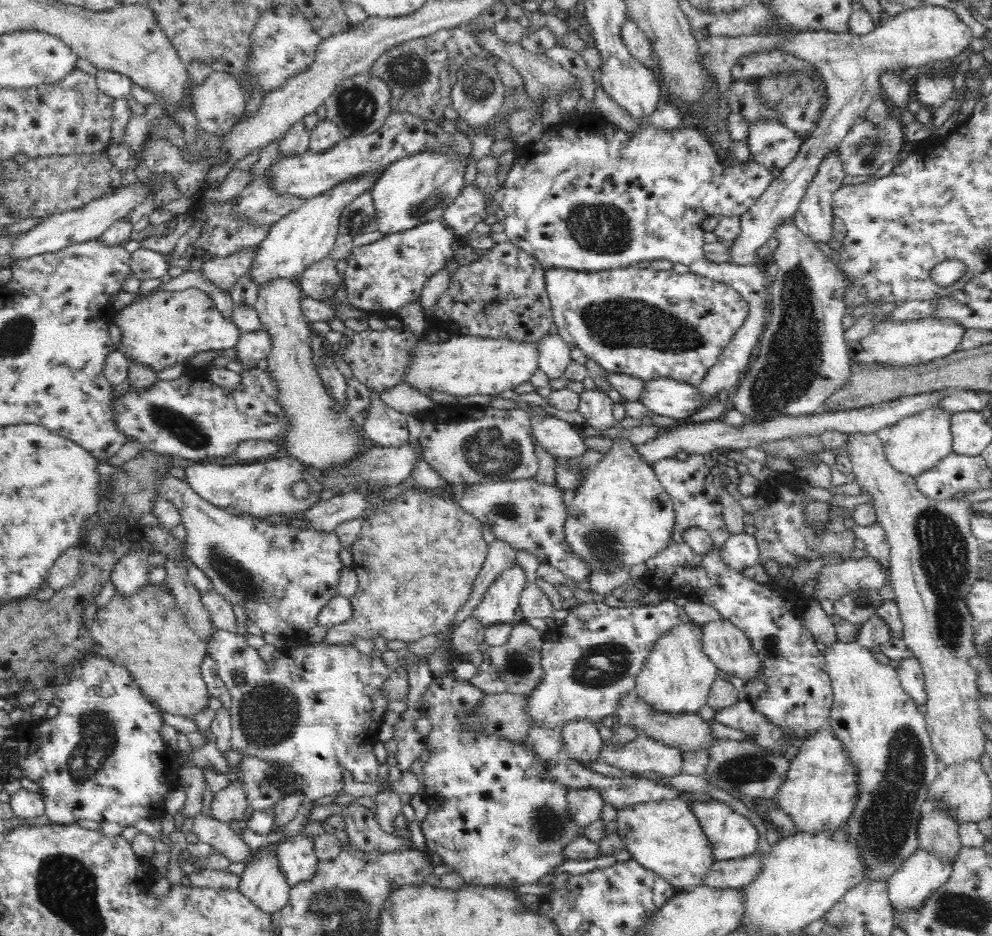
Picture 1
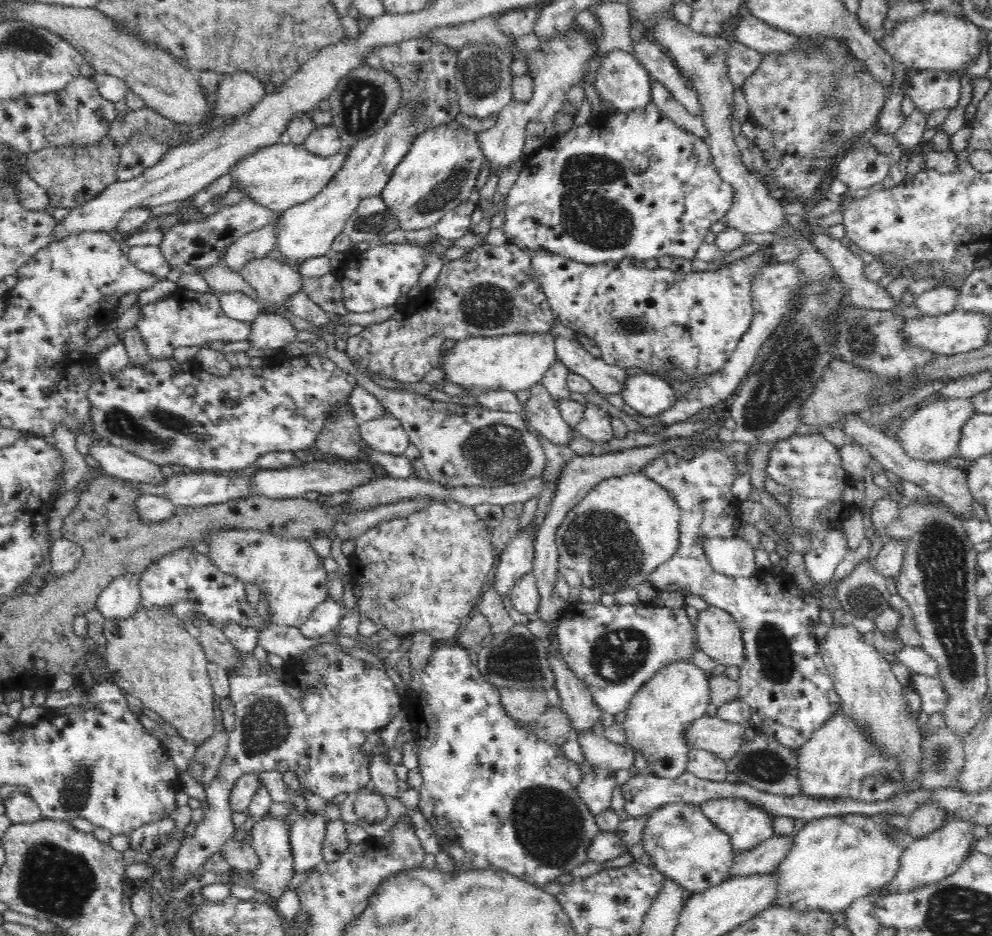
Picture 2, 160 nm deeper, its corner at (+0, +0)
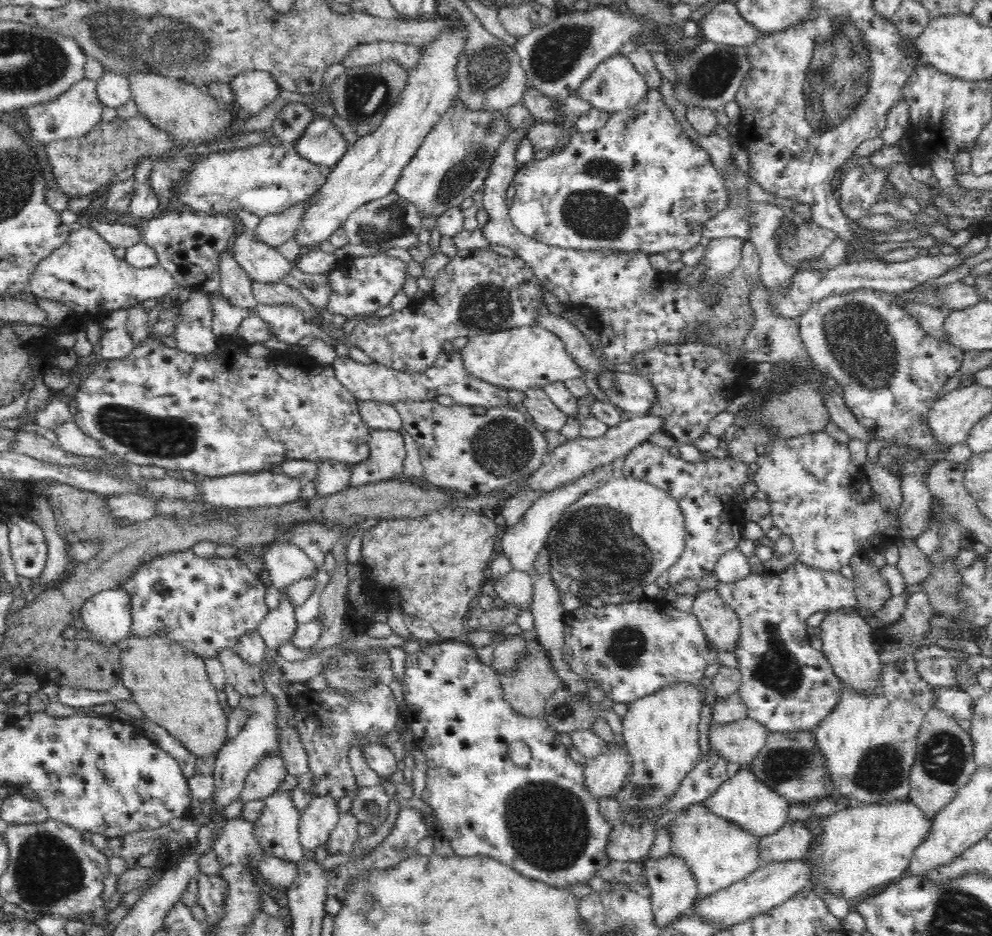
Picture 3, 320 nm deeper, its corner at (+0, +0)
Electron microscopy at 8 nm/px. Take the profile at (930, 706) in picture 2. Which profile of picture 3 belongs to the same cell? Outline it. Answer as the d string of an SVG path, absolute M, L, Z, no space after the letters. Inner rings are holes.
M950 686L934 687L934 699L936 699L933 704L934 709L957 720L970 720L976 704L971 694Z

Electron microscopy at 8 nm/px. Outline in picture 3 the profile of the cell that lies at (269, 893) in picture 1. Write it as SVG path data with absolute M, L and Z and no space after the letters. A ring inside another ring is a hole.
M277 789L264 799L264 810L253 822L252 833L256 837L257 846L260 846L263 854L279 858L285 863L295 864L302 860L306 854L300 845L299 814L292 804L290 791Z

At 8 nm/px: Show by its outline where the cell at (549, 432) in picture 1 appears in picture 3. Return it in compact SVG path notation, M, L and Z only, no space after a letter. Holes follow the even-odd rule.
M530 388L526 392L521 408L538 430L559 432L566 424L567 414L562 412L542 388Z

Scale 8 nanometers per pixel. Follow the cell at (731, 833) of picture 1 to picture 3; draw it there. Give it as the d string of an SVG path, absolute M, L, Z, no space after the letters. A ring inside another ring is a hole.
M742 765L734 776L726 779L726 782L723 782L720 788L703 803L712 814L742 828L757 840L780 831L782 825L787 821L790 804L783 796L758 782L751 774L748 765Z

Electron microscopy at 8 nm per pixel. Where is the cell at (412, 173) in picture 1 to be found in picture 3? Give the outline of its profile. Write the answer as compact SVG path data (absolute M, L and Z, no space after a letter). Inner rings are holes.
M458 99L436 122L414 157L401 170L393 191L402 202L416 207L420 219L428 216L438 219L449 209L460 207L472 192L483 188L496 150L509 128L510 123L502 113L468 110Z

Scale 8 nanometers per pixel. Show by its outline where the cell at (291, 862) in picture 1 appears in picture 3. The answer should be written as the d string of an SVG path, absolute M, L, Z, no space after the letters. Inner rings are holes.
M317 795L299 814L300 845L306 855L328 841L339 819L337 801L331 796Z

